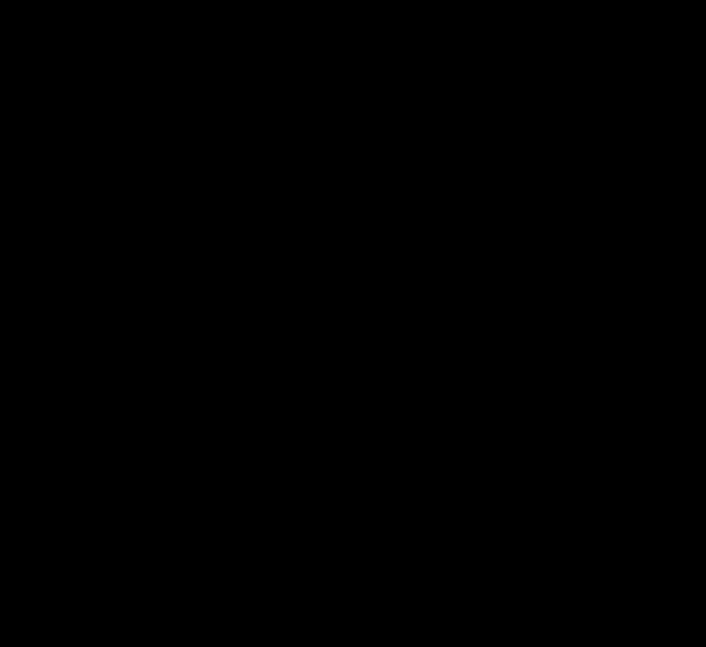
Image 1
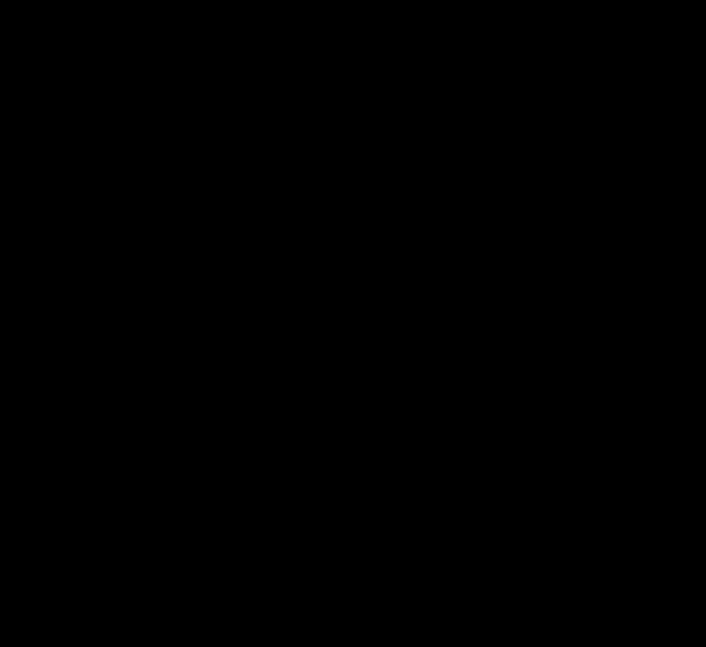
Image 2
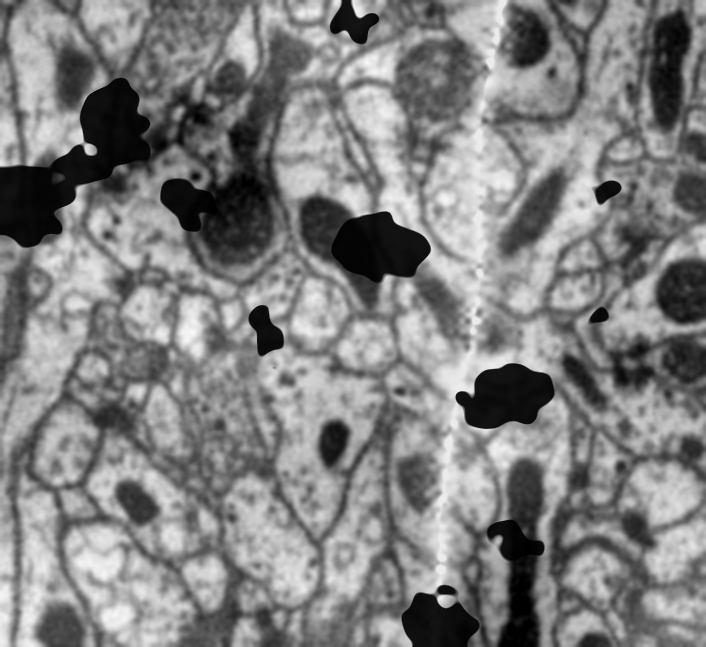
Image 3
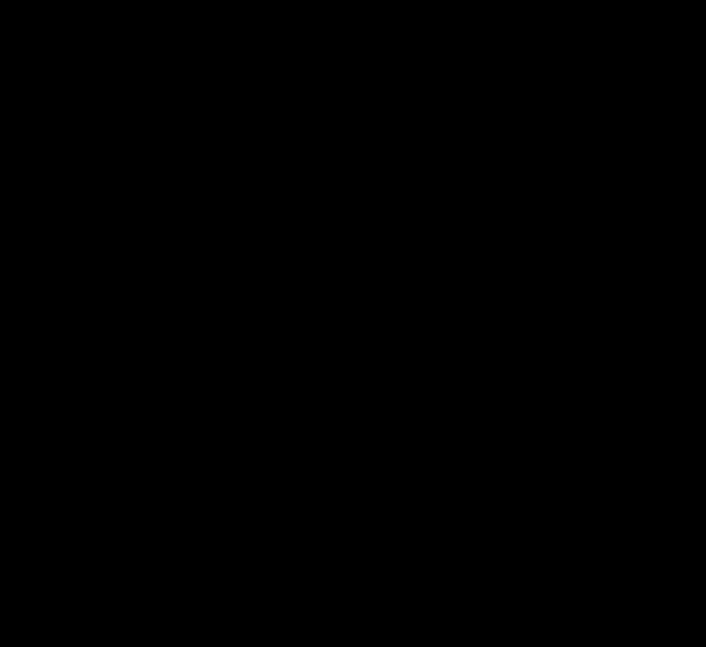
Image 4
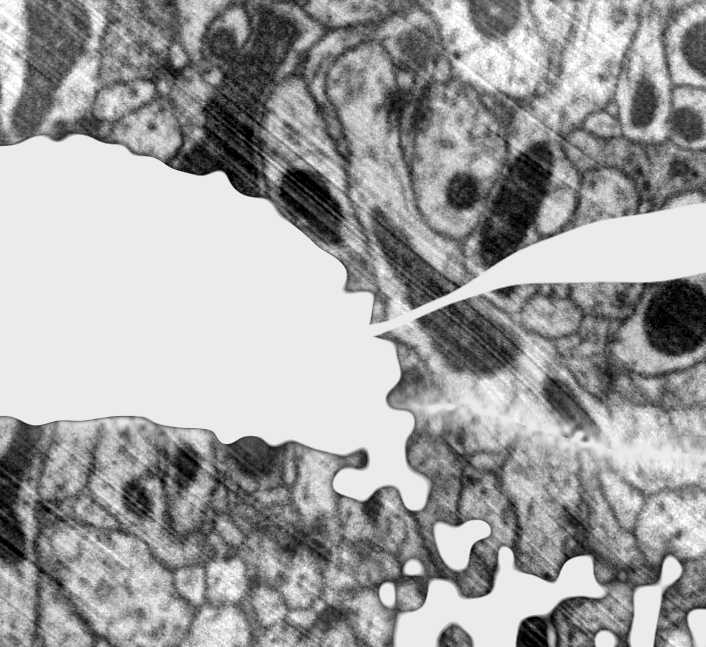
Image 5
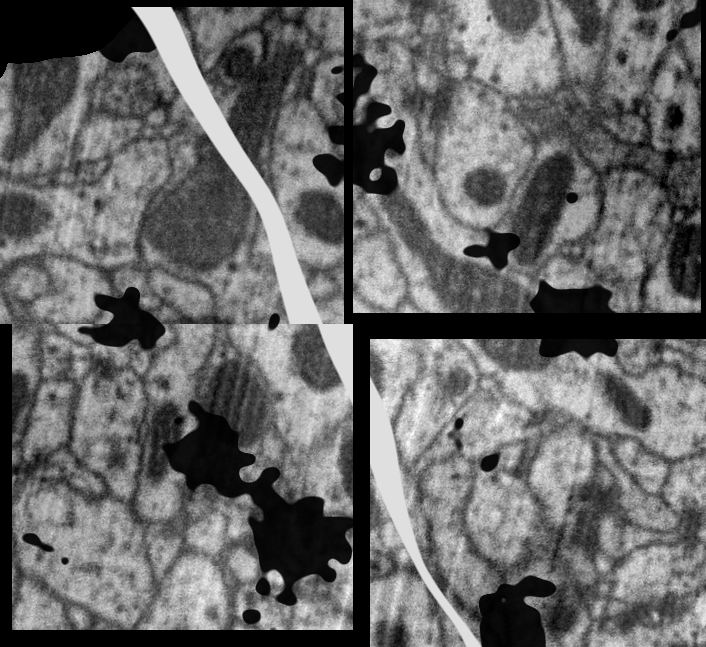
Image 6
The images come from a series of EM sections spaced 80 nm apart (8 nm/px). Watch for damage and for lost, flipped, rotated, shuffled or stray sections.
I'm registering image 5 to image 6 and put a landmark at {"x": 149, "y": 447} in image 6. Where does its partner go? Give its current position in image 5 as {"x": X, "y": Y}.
{"x": 166, "y": 485}

